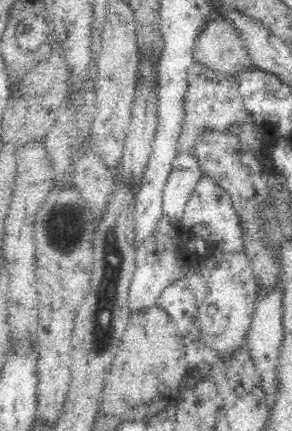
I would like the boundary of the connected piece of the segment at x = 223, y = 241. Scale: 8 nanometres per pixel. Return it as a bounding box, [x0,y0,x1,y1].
[182,177,244,252]

